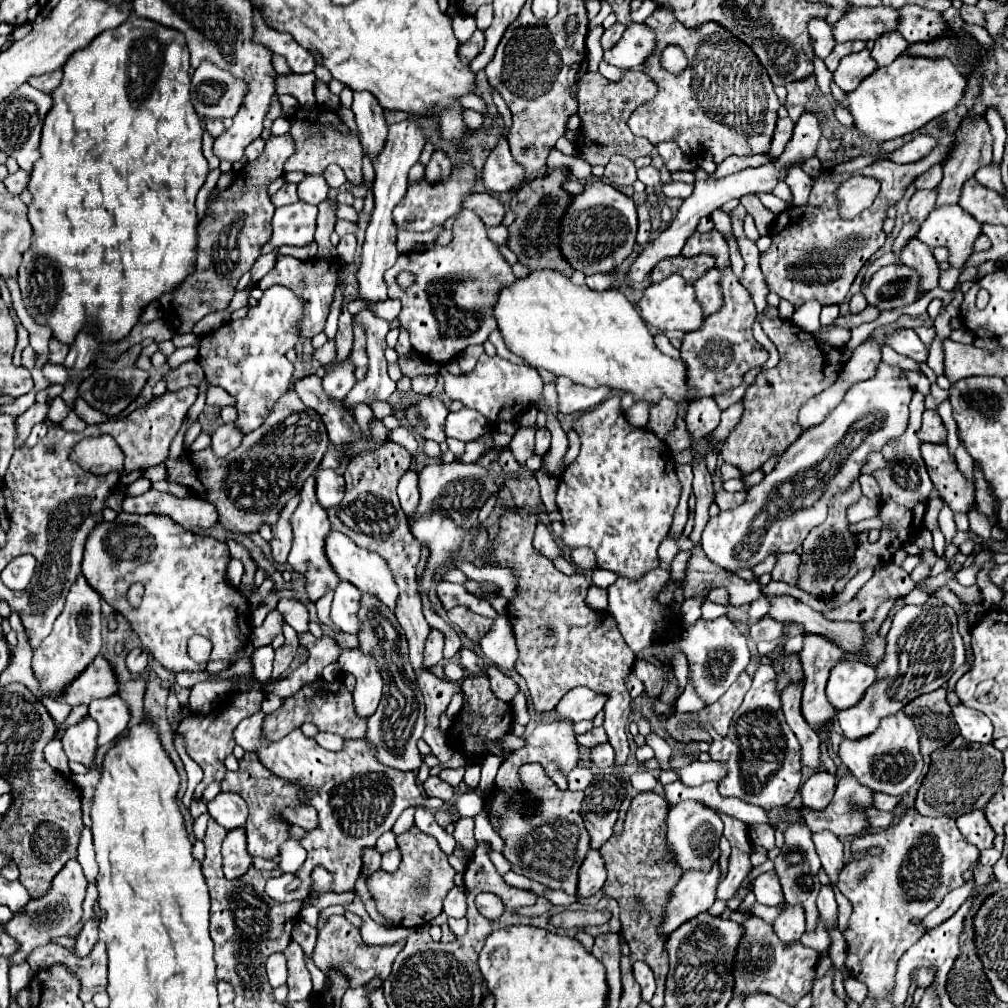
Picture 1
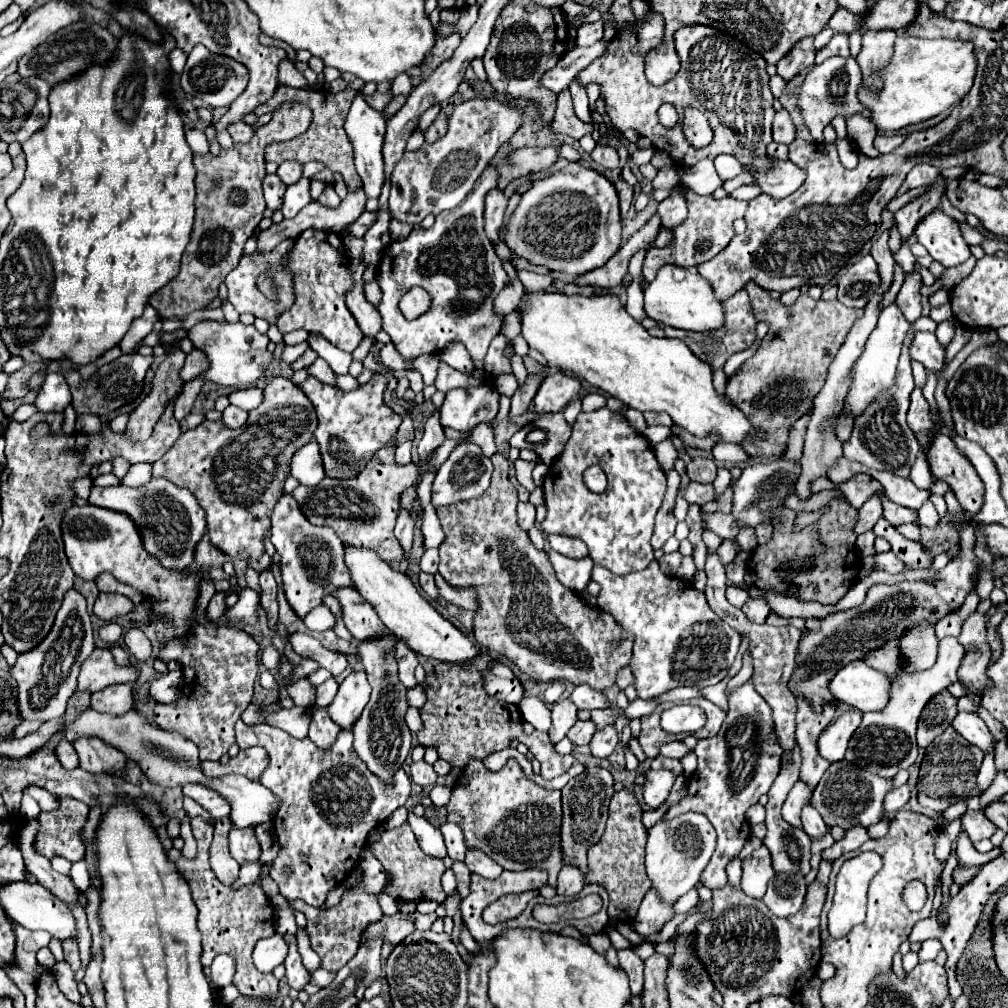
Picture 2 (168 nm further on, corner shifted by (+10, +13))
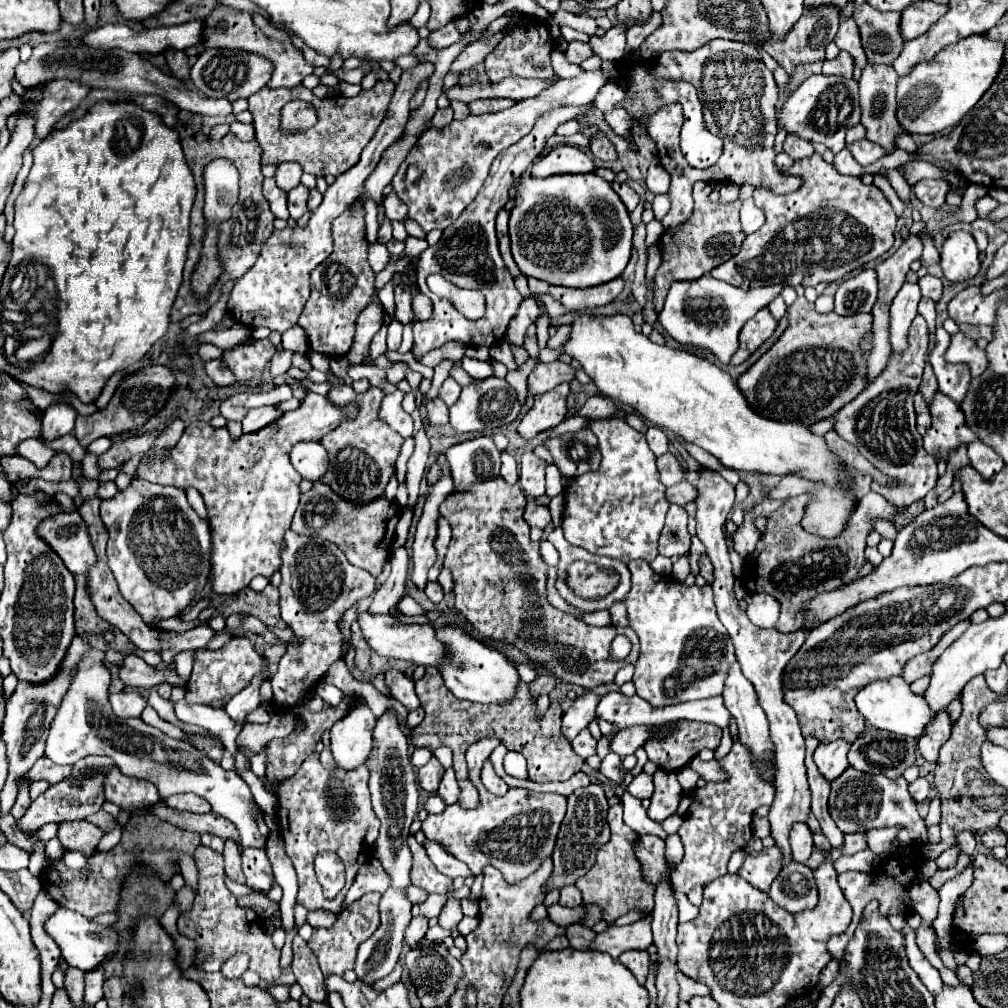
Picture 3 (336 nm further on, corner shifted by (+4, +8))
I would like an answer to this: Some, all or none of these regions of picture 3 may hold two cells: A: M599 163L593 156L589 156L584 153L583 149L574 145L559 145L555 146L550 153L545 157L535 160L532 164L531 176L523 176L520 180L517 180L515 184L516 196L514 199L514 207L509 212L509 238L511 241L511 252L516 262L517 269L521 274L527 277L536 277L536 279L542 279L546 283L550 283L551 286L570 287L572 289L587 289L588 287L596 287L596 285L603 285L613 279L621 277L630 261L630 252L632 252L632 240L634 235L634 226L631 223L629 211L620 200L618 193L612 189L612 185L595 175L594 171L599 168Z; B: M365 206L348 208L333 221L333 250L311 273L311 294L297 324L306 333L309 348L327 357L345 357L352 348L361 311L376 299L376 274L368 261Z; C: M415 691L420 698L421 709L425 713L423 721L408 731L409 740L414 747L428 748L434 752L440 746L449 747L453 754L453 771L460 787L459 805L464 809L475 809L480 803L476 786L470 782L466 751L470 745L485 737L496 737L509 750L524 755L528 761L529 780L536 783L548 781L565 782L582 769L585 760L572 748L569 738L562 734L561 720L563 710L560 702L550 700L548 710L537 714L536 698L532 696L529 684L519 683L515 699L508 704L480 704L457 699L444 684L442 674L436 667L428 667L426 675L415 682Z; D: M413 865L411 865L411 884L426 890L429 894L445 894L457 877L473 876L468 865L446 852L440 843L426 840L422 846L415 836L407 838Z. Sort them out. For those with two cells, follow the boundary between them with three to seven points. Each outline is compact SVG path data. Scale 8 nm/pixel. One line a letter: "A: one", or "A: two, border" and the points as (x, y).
A: two, border (593, 173), (565, 172), (545, 177), (531, 176)
B: one
C: one
D: two, border (423, 845), (425, 853), (433, 865), (452, 879)

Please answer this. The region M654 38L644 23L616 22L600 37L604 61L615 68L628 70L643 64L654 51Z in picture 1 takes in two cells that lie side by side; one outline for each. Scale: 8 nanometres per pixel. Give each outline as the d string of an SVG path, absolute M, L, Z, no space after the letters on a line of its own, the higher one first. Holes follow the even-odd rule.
M616 22L614 25L609 27L609 29L604 30L604 34L600 37L600 45L604 51L614 47L620 38L622 38L622 34L626 30L626 23Z
M626 23L626 30L614 47L604 51L610 66L632 69L648 58L655 48L654 34L644 23Z

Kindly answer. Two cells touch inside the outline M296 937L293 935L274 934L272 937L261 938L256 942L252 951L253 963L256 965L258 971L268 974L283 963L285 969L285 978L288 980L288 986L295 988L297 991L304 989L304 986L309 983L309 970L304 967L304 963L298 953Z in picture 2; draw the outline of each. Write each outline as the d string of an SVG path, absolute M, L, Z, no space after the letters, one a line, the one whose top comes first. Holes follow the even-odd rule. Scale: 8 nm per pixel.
M274 934L272 937L261 938L252 951L253 963L258 971L268 974L284 963L288 953L288 944L284 935Z
M284 935L284 940L288 944L288 953L284 960L285 978L288 980L288 986L295 988L297 991L304 989L304 986L309 983L309 970L304 967L304 963L298 953L296 937L293 935Z

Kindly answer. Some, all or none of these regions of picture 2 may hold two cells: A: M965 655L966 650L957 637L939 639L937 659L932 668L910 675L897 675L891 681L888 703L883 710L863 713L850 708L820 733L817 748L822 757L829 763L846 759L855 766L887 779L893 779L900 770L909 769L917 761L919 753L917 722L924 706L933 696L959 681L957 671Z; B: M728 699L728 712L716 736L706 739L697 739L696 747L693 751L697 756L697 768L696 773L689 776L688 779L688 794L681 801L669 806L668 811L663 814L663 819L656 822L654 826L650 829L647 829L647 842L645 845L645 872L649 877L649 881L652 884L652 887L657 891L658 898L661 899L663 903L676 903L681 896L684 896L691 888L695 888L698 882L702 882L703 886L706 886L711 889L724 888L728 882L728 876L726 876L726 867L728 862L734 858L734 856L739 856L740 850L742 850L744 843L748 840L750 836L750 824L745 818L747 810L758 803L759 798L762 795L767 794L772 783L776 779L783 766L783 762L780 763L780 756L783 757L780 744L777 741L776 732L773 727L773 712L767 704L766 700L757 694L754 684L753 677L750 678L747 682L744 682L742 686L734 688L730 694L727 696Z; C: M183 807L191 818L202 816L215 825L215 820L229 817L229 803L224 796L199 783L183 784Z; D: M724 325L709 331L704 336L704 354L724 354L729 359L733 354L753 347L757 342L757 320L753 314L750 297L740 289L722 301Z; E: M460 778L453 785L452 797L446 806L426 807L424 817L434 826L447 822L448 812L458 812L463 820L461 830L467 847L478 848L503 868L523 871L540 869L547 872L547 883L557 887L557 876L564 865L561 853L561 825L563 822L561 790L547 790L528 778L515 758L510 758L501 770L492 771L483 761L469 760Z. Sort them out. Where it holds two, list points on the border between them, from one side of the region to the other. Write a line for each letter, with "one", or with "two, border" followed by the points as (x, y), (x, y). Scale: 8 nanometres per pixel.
A: two, border (864, 713), (861, 722), (847, 742), (844, 752), (845, 758)
B: two, border (662, 819), (672, 819), (689, 810), (698, 811), (714, 828), (716, 844), (699, 881)
C: two, border (183, 797), (187, 795), (193, 798), (214, 821)
D: one
E: one

